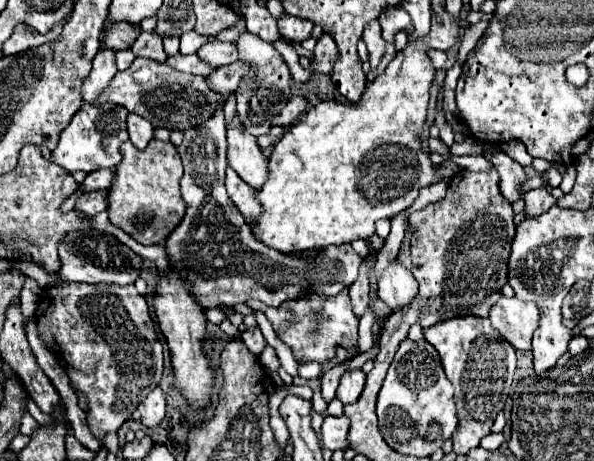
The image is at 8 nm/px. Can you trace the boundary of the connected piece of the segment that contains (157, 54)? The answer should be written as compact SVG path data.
M140 33L136 43L132 45L132 51L136 57L148 57L148 59L156 59L160 63L166 61L166 53L162 47L162 37L156 33Z

